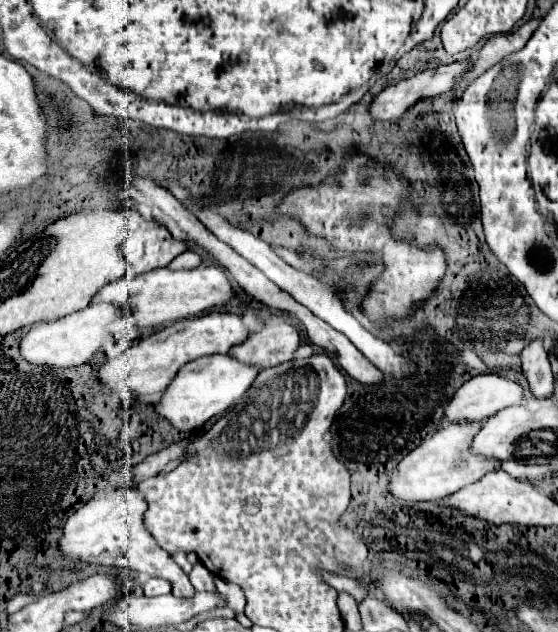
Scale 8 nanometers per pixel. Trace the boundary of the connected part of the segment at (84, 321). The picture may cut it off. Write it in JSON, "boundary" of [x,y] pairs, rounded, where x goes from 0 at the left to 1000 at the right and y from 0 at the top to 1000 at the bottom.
{"boundary":[[[183,478],[183,481],[165,481],[133,497],[111,500],[104,506],[61,513],[36,541],[39,563],[57,576],[90,579],[90,582],[125,582],[125,579],[154,576],[168,563],[168,557],[179,551],[179,544],[186,541],[194,516],[208,513],[215,503],[219,503],[215,484]]]}

